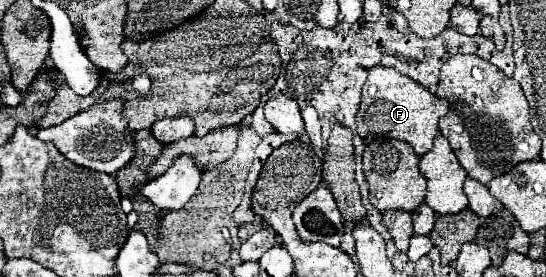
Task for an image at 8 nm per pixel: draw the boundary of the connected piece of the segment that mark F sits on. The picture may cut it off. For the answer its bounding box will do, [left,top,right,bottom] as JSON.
[356,66,448,156]

